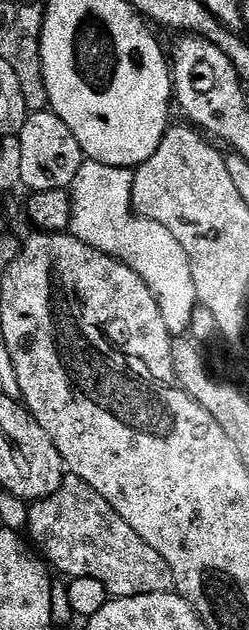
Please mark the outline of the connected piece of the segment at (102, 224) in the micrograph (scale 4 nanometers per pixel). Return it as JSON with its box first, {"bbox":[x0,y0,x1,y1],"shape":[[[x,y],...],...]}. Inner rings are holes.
{"bbox":[68,160,198,335],"shape":[[[85,160],[70,187],[72,218],[68,224],[71,236],[128,265],[150,287],[160,304],[169,333],[184,335],[198,310],[192,264],[178,239],[162,223],[147,221],[132,207],[133,174],[126,169],[112,169],[97,161]]]}

